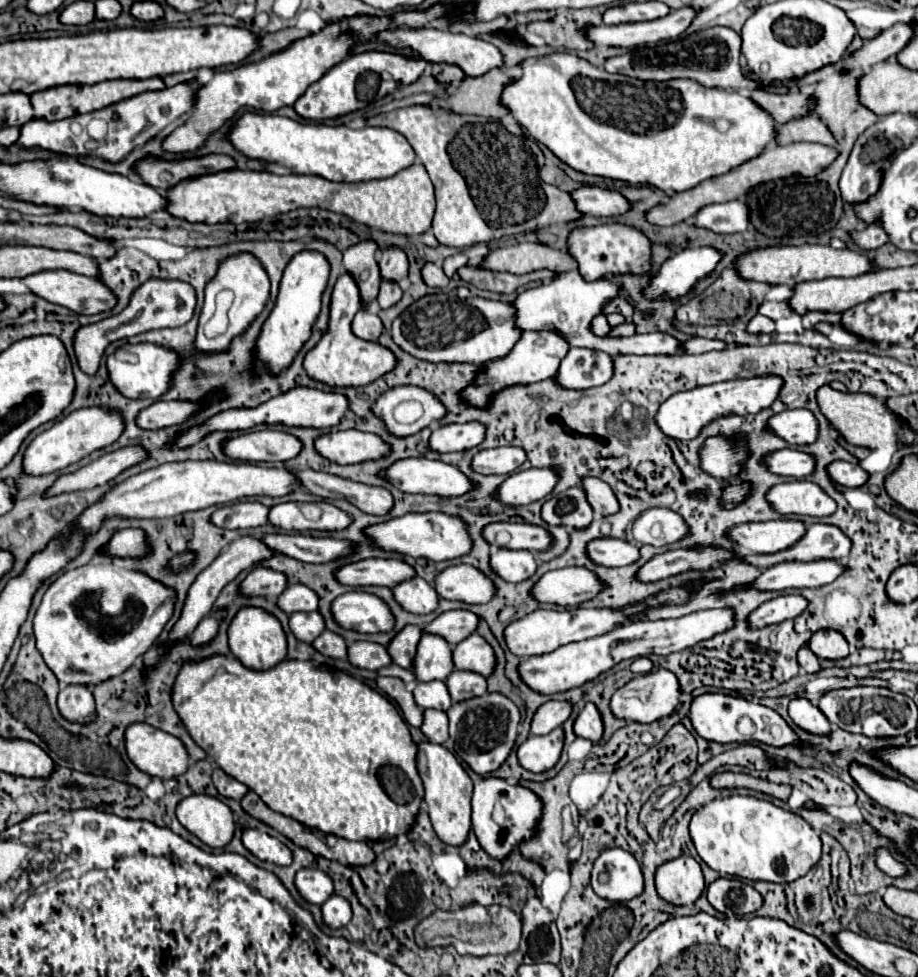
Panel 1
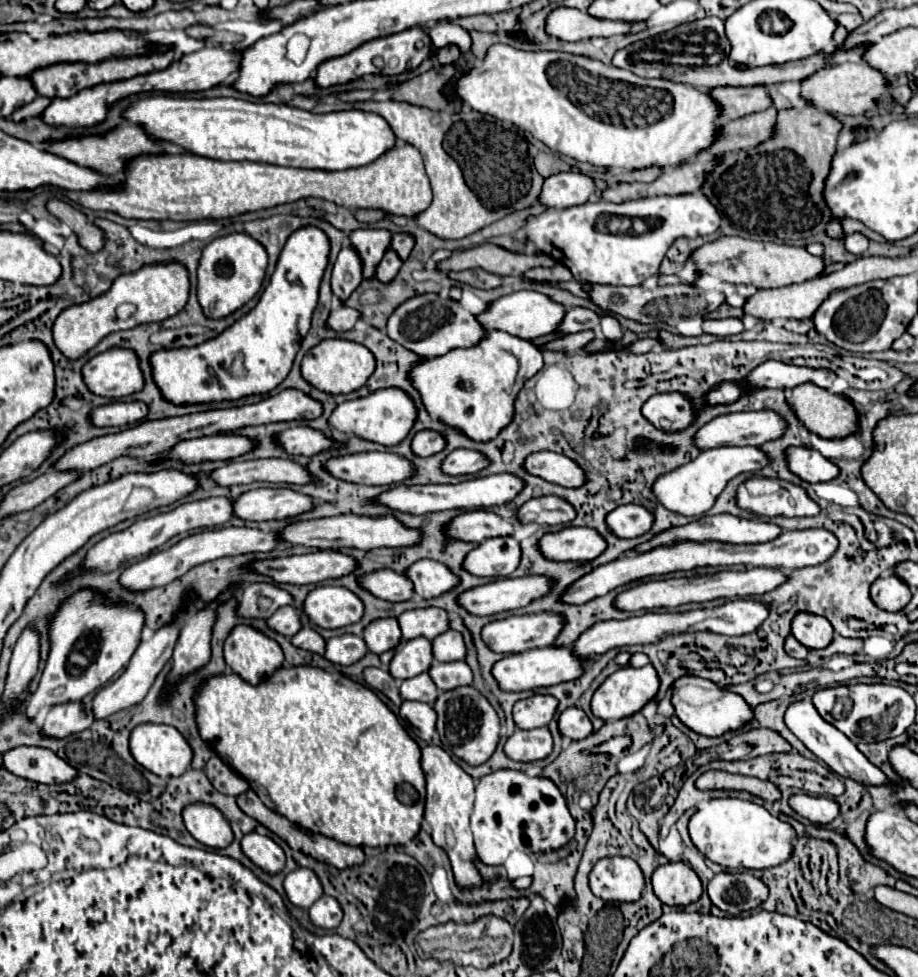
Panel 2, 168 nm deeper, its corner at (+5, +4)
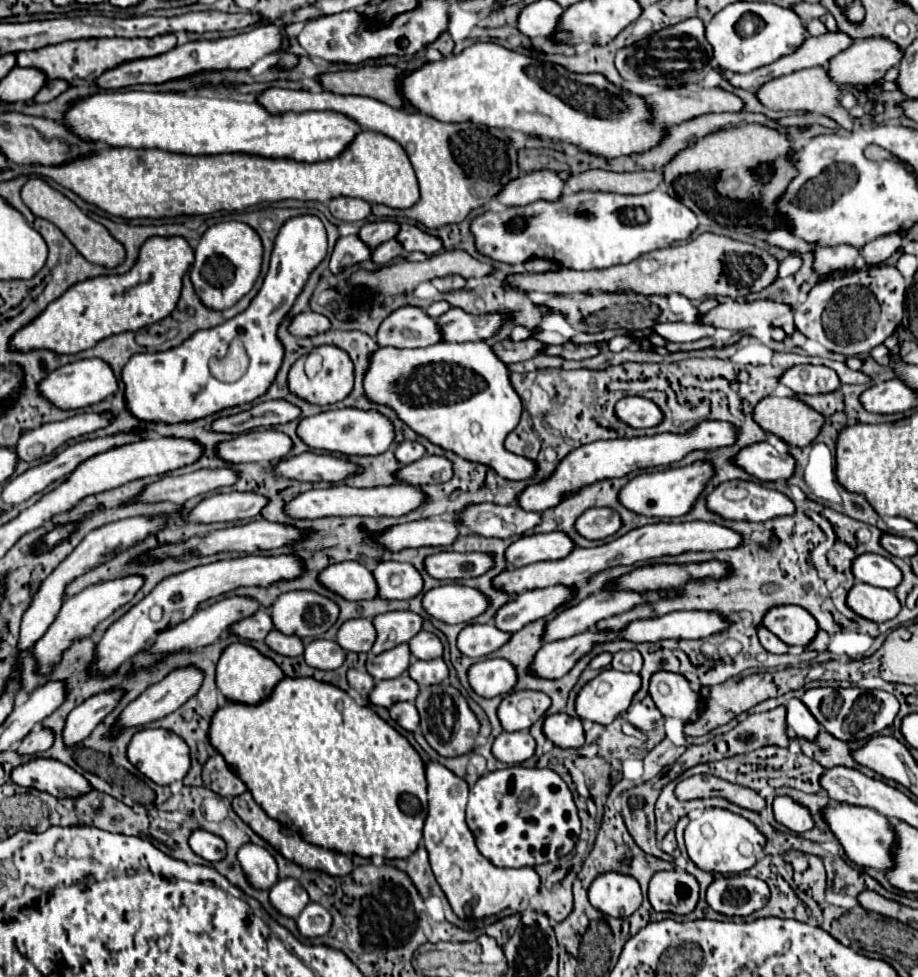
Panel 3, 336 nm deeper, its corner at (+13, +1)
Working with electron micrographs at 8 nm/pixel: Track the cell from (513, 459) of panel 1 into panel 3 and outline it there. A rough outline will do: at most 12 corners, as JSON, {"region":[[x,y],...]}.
{"region":[[423,455],[403,465],[395,481],[421,487],[453,477],[451,461]]}

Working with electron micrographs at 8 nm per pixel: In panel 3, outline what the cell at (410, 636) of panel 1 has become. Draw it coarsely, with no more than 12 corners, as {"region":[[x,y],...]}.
{"region":[[349,619],[337,631],[343,651],[367,653],[375,643],[369,619]]}

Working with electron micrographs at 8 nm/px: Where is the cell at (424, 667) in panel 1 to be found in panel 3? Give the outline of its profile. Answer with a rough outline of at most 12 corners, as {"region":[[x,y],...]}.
{"region":[[401,643],[365,667],[375,681],[405,673],[411,663],[409,645]]}

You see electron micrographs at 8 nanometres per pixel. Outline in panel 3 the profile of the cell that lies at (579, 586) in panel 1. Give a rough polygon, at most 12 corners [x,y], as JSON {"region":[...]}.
{"region":[[465,585],[423,595],[425,611],[443,623],[469,623],[487,597]]}

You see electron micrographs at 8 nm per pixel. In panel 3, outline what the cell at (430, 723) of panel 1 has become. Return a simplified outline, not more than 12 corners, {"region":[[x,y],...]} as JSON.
{"region":[[411,701],[395,703],[391,719],[405,731],[419,727],[419,713]]}

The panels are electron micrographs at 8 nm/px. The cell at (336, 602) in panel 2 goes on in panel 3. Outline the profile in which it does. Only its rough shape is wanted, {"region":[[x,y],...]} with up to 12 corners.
{"region":[[289,591],[271,605],[273,627],[317,637],[339,607],[313,591]]}

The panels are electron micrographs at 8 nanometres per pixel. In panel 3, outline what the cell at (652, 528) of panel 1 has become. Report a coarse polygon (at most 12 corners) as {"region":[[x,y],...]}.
{"region":[[591,507],[577,517],[577,533],[605,539],[621,527],[619,513]]}

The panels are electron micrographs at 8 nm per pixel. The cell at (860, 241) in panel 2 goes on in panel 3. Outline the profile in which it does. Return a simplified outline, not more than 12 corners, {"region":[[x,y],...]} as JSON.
{"region":[[853,245],[819,247],[813,271],[829,275],[855,267],[859,249]]}

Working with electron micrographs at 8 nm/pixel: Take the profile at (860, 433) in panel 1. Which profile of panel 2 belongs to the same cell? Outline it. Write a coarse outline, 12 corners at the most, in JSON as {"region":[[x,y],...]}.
{"region":[[815,384],[787,392],[805,428],[821,438],[859,432],[845,396]]}

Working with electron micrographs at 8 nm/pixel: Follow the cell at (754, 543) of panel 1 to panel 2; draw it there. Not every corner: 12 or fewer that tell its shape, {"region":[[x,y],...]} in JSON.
{"region":[[733,514],[703,516],[657,534],[637,552],[679,540],[761,544],[783,530]]}

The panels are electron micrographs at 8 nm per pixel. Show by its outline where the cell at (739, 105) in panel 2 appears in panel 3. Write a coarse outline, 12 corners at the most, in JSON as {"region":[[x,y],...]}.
{"region":[[699,82],[647,95],[653,123],[741,111],[741,99]]}

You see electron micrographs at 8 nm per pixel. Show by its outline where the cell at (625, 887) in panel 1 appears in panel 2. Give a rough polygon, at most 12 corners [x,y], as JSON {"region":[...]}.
{"region":[[625,856],[601,858],[589,886],[609,902],[635,902],[643,872]]}

